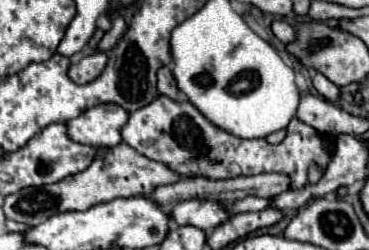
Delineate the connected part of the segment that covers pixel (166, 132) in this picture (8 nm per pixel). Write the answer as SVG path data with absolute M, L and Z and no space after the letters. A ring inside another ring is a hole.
M158 94L148 106L130 112L130 118L122 128L122 140L136 152L144 154L150 160L166 164L180 176L226 180L262 172L278 172L290 178L290 190L306 186L310 164L318 164L322 170L326 170L332 158L330 150L326 150L330 146L330 140L326 140L324 134L298 118L290 120L286 138L280 144L268 144L262 138L244 140L208 122L188 100L172 100L164 94ZM198 148L204 148L208 152L200 154Z

